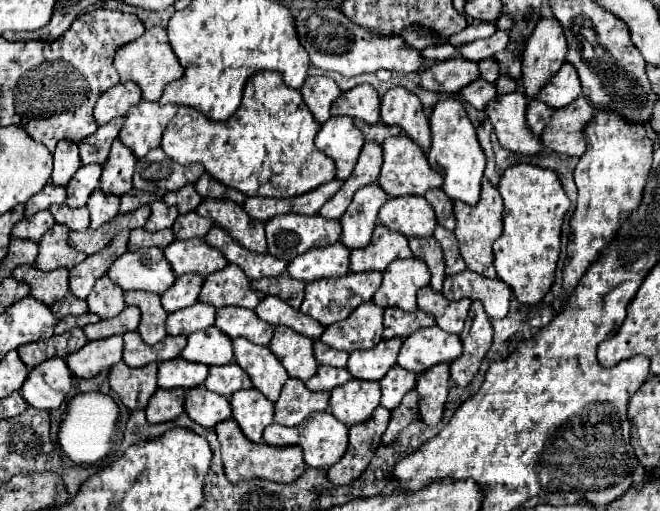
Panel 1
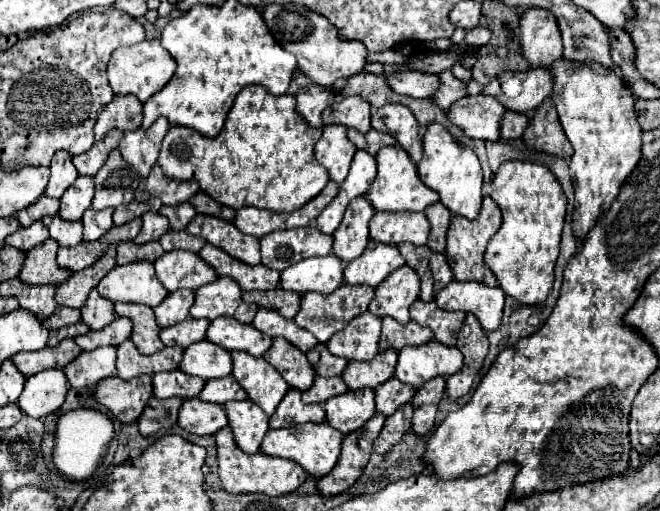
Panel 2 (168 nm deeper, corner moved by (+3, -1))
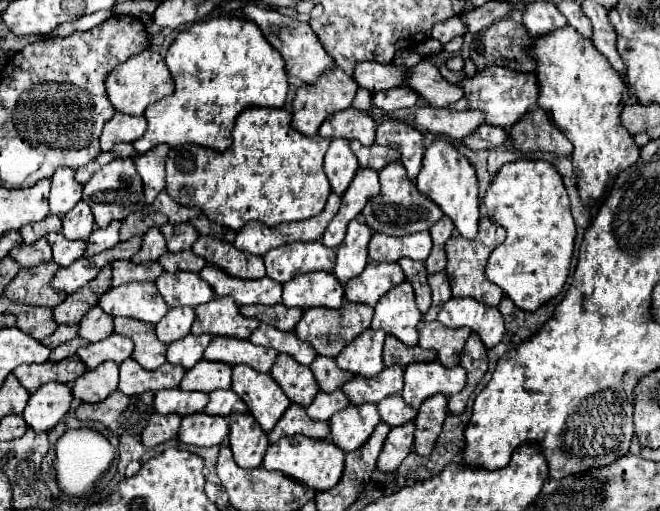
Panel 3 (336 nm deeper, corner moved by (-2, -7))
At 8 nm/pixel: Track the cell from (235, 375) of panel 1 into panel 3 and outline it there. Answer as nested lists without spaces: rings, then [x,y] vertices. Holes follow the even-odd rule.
[[[228,388],[228,390],[214,390],[210,394],[210,402],[204,408],[206,414],[218,414],[218,416],[230,416],[234,412],[248,412],[248,406],[240,400],[240,396]]]

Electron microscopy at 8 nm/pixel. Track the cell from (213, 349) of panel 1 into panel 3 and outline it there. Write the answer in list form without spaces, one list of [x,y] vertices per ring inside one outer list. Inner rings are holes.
[[[200,360],[198,366],[190,368],[182,382],[182,390],[200,390],[200,392],[214,392],[218,388],[230,388],[232,384],[232,366],[226,362],[210,362]]]

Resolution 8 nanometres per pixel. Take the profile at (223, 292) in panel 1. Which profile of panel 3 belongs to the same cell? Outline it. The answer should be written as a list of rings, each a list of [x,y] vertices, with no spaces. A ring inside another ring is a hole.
[[[212,298],[210,302],[196,306],[196,320],[192,324],[194,334],[214,334],[214,336],[234,336],[250,338],[258,328],[256,318],[246,318],[240,314],[234,298]]]

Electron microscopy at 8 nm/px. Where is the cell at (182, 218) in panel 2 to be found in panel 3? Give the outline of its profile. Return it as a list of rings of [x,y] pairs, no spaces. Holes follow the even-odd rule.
[[[166,222],[160,230],[168,242],[168,250],[174,250],[174,252],[190,250],[192,244],[196,242],[196,238],[200,236],[198,230],[190,222],[182,222],[182,224]]]

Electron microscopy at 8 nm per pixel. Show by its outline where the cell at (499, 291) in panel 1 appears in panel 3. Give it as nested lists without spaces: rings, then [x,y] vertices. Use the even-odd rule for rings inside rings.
[[[450,298],[438,312],[438,322],[448,328],[472,328],[486,348],[496,346],[504,338],[504,318],[500,310],[474,298]]]

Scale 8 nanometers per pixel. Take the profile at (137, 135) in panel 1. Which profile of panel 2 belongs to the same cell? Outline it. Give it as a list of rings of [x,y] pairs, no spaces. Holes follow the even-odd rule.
[[[161,118],[161,120],[155,120],[149,130],[139,128],[139,130],[123,134],[121,144],[119,144],[123,160],[131,164],[139,172],[141,178],[149,176],[151,168],[155,166],[159,148],[167,130],[169,130],[169,124],[165,118]]]

